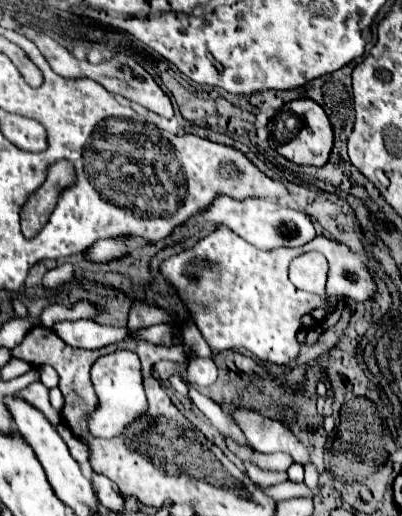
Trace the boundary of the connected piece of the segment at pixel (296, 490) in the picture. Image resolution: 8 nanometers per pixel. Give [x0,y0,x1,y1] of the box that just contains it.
[265,482,315,500]

